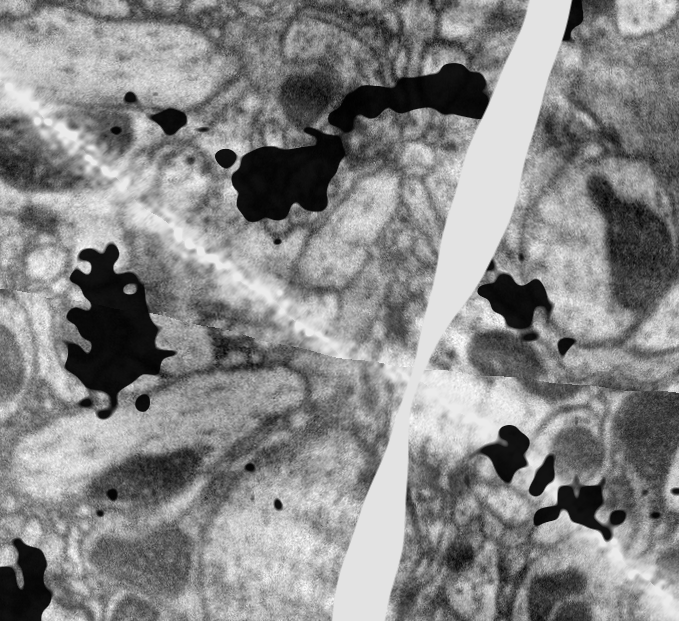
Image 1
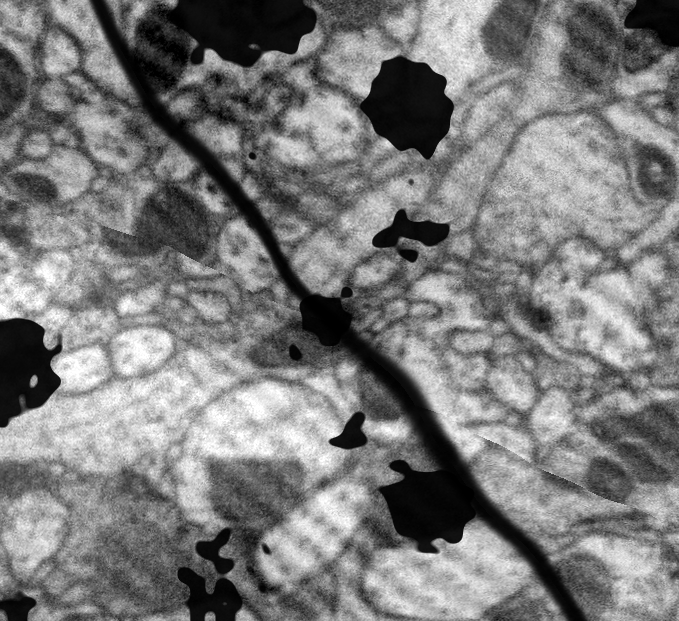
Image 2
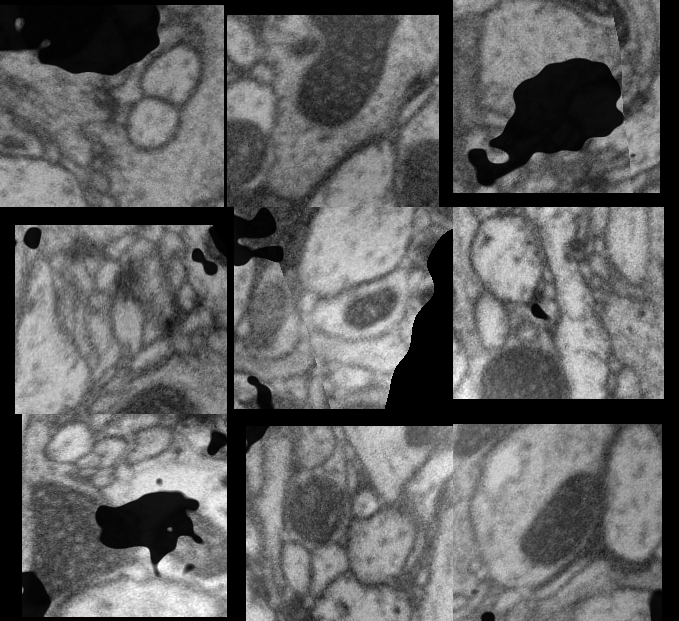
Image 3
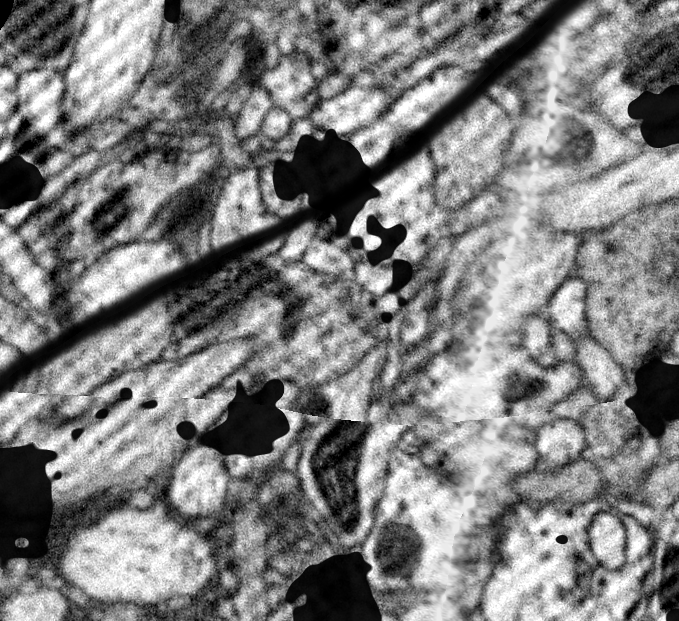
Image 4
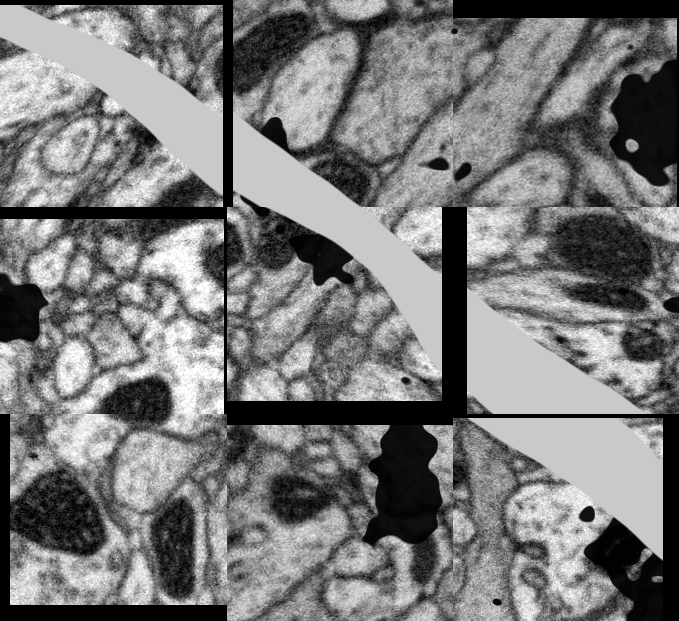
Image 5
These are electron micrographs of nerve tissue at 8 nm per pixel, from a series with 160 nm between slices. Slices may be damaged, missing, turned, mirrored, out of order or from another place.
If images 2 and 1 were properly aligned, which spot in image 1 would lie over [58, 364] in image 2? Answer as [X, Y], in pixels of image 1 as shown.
[447, 12]

